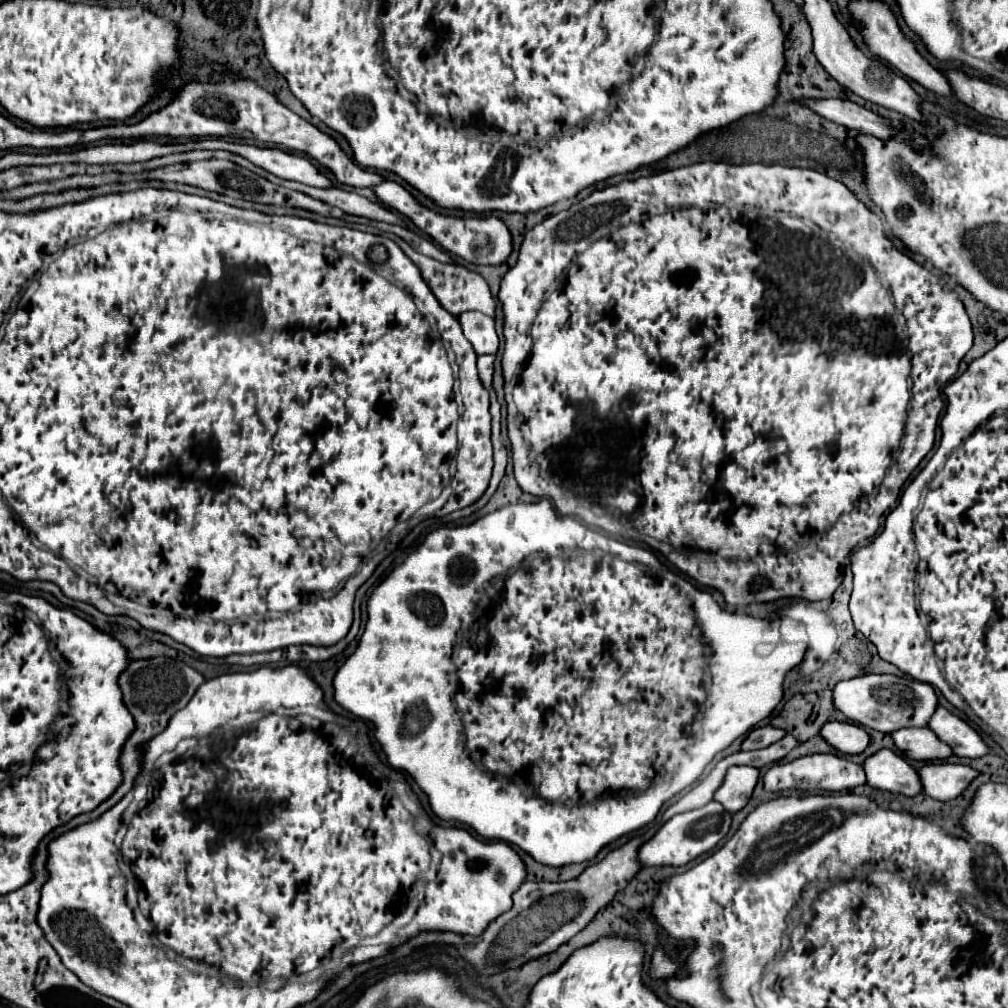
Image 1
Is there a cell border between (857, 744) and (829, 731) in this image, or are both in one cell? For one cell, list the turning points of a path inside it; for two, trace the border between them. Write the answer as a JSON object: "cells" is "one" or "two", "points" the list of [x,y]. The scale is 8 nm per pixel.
{"cells":"one","points":[[842,740]]}

